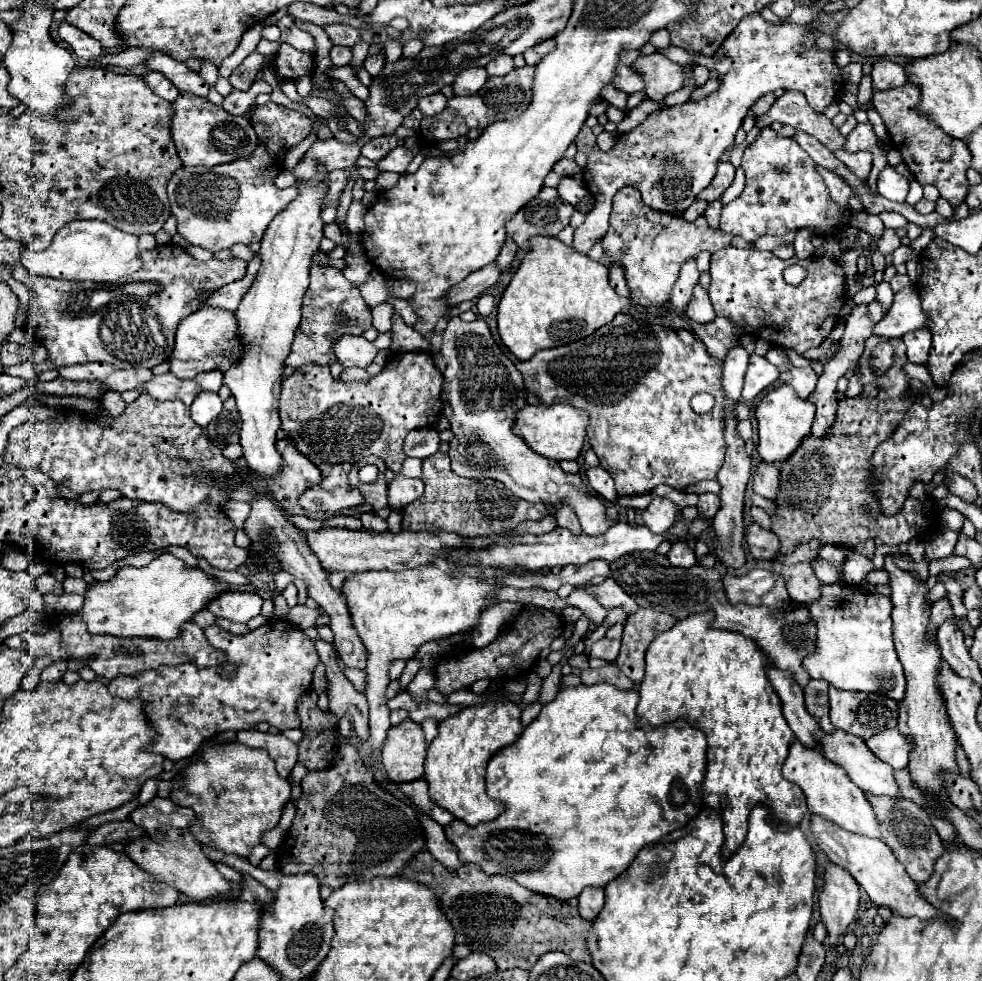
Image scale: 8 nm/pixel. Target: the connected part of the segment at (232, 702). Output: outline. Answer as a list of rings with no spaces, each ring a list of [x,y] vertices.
[[[268,620],[264,626],[248,634],[234,636],[212,624],[204,628],[204,636],[210,646],[220,648],[228,654],[228,662],[238,666],[236,676],[232,680],[224,680],[218,668],[202,670],[196,664],[186,662],[180,666],[160,666],[156,670],[140,672],[138,676],[120,676],[108,684],[108,690],[120,696],[122,700],[140,698],[144,702],[144,716],[156,730],[156,738],[146,748],[148,752],[162,754],[172,762],[180,762],[184,758],[190,758],[204,740],[214,738],[224,730],[252,730],[258,722],[268,722],[270,726],[274,724],[274,728],[278,728],[280,732],[288,728],[300,728],[300,718],[296,716],[296,700],[300,700],[300,696],[310,690],[312,672],[320,662],[314,642],[306,638],[306,634],[300,628],[286,620]]]

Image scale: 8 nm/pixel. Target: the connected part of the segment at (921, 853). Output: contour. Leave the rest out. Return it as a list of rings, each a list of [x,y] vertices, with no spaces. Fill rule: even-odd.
[[[864,792],[868,802],[872,804],[872,810],[880,822],[880,840],[894,852],[896,860],[904,864],[908,876],[922,884],[932,874],[934,862],[942,856],[944,844],[936,832],[936,828],[930,822],[928,812],[924,812],[918,804],[904,800],[904,798],[890,798],[890,796],[876,796],[870,792]]]

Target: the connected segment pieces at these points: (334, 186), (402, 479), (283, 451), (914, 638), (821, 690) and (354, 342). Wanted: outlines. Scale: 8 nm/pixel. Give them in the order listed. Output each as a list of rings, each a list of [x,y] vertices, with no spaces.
[[[336,170],[336,172],[329,173],[329,190],[326,200],[324,200],[324,206],[328,206],[334,198],[338,198],[344,190],[344,186],[348,184],[348,176],[346,176],[346,170]]]
[[[396,476],[394,482],[388,486],[388,504],[394,510],[404,508],[406,504],[418,500],[424,492],[424,484],[420,478],[406,478],[406,476]]]
[[[278,440],[276,448],[282,456],[282,470],[278,472],[278,476],[274,476],[274,482],[270,482],[270,478],[266,480],[268,492],[290,516],[306,514],[300,506],[296,506],[296,500],[300,492],[304,492],[304,488],[320,482],[320,470],[312,466],[306,456],[300,456],[300,452],[296,452],[292,440]]]
[[[886,556],[884,568],[890,574],[890,588],[892,588],[892,620],[894,620],[894,644],[898,658],[904,666],[906,674],[906,696],[898,708],[898,730],[908,736],[914,744],[914,752],[910,754],[908,770],[912,780],[922,790],[932,790],[940,796],[940,802],[948,800],[948,794],[942,788],[942,772],[958,772],[956,768],[956,732],[948,724],[948,712],[942,700],[940,690],[936,688],[936,674],[940,666],[940,652],[934,642],[926,642],[928,630],[928,614],[930,606],[926,604],[926,584],[922,580],[914,580],[910,572],[900,570],[894,566],[892,556]]]
[[[810,680],[804,686],[804,698],[806,698],[806,708],[812,712],[814,720],[824,732],[834,732],[832,722],[828,718],[828,684],[824,680]]]
[[[340,336],[332,344],[332,352],[342,366],[366,368],[376,356],[376,348],[362,336]]]

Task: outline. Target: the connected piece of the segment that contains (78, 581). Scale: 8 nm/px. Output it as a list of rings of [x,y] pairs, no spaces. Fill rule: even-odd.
[[[66,578],[64,580],[64,590],[66,593],[82,594],[86,590],[86,582],[82,578]]]

